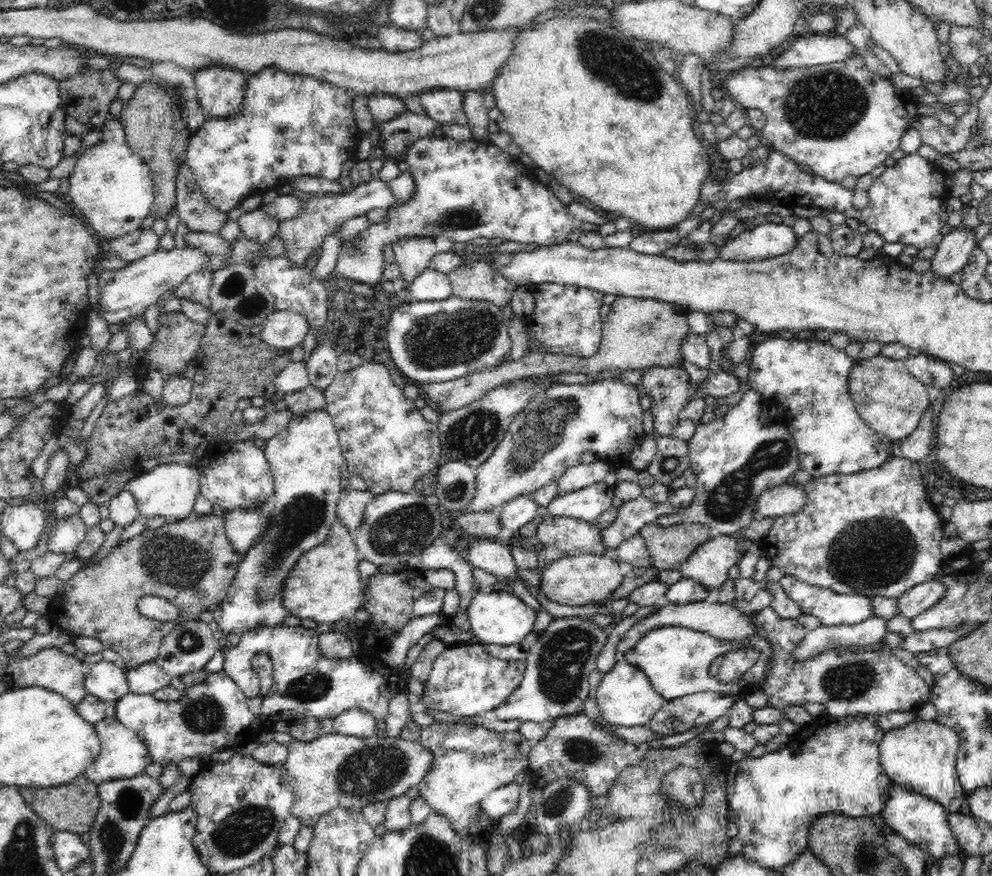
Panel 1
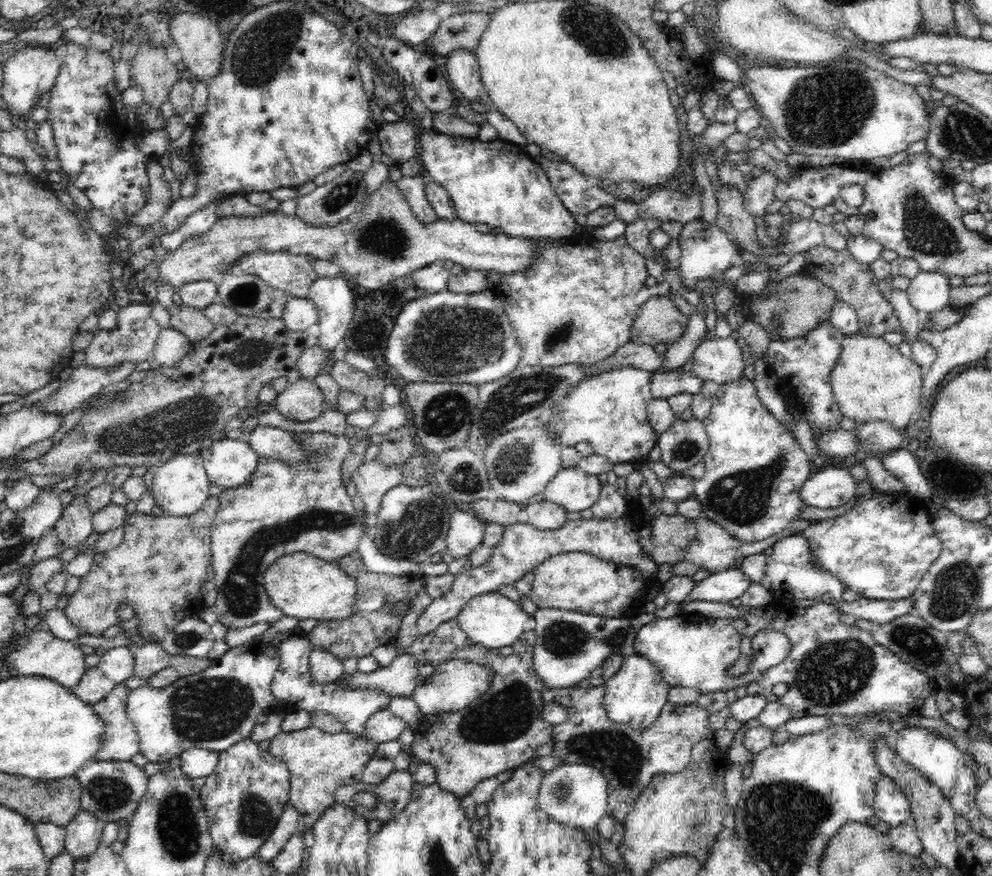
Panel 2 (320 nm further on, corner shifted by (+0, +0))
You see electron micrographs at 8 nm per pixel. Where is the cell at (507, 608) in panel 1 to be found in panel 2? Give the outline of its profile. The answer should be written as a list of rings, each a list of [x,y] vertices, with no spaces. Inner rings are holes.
[[[496,591],[471,598],[458,614],[457,620],[460,629],[468,635],[472,643],[486,649],[500,649],[513,646],[521,638],[528,618],[529,615],[523,610],[521,603],[514,602]]]

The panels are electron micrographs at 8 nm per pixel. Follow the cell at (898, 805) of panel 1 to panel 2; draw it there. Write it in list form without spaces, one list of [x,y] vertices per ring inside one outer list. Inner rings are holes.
[[[887,776],[876,783],[873,809],[876,818],[880,818],[890,827],[912,823],[913,814],[907,795]]]

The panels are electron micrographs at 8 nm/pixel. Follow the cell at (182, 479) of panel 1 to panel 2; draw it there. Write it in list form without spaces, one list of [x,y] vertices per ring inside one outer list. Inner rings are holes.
[[[199,453],[176,455],[153,471],[153,498],[155,504],[163,508],[163,514],[187,517],[202,510],[202,506],[210,496],[211,484]]]

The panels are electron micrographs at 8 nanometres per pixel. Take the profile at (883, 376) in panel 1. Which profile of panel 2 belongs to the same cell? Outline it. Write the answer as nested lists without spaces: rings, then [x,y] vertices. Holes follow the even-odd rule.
[[[862,334],[845,336],[841,342],[841,351],[831,372],[833,398],[838,403],[844,417],[860,422],[885,422],[893,429],[907,428],[912,414],[920,404],[922,396],[922,377],[919,364],[902,354],[898,345],[890,345],[883,337],[870,337]]]

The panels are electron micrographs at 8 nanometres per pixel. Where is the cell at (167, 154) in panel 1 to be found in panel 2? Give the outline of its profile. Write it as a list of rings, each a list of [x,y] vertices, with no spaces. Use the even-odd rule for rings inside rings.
[[[142,42],[131,64],[132,85],[144,91],[144,102],[158,108],[169,97],[172,86],[182,78],[175,63],[168,60],[166,49]]]

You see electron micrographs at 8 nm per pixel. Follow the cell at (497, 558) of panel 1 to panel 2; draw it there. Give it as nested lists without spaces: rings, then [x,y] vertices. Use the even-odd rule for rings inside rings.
[[[460,508],[453,510],[449,531],[445,538],[446,550],[454,558],[470,554],[476,546],[483,544],[485,522]]]

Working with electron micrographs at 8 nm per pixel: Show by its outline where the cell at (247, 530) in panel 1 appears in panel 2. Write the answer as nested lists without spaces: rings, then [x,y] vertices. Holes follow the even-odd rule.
[[[301,432],[294,433],[294,437],[303,443],[306,450],[318,448],[323,453],[315,461],[300,461],[299,465],[260,458],[257,471],[252,477],[236,488],[222,489],[218,496],[221,505],[211,526],[213,578],[218,592],[215,606],[218,609],[218,621],[230,630],[261,623],[270,626],[283,617],[283,612],[272,605],[263,583],[267,567],[276,562],[276,559],[294,552],[305,552],[326,562],[336,562],[339,558],[358,551],[360,538],[366,534],[366,528],[370,528],[364,520],[372,522],[372,528],[373,522],[377,520],[375,514],[365,512],[360,516],[360,513],[356,513],[353,499],[342,481],[342,462],[353,443],[347,435],[338,437],[330,433]]]

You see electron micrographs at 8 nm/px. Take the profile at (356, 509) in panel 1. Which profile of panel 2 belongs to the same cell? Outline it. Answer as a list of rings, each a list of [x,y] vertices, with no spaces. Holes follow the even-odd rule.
[[[380,461],[362,463],[352,474],[357,494],[361,495],[366,513],[377,514],[384,495],[400,485],[402,467],[400,465],[380,465]]]

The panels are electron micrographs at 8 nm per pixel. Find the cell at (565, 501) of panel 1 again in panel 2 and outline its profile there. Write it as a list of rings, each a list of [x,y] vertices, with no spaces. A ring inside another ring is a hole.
[[[576,466],[560,469],[543,492],[547,501],[567,511],[580,512],[591,508],[598,500],[601,488],[596,475],[590,475]]]

